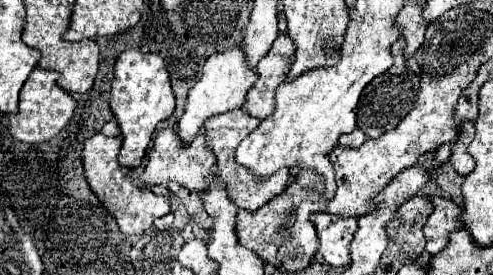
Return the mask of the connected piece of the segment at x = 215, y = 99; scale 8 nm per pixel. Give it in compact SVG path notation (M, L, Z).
M243 41L237 43L233 49L227 49L223 53L215 53L207 57L203 65L203 75L199 79L199 85L193 85L189 89L189 97L185 103L185 113L179 119L179 137L181 141L193 141L197 135L197 129L205 123L207 117L225 113L231 109L237 109L245 103L247 91L253 87L257 81L257 71L247 65L247 57L243 51Z

